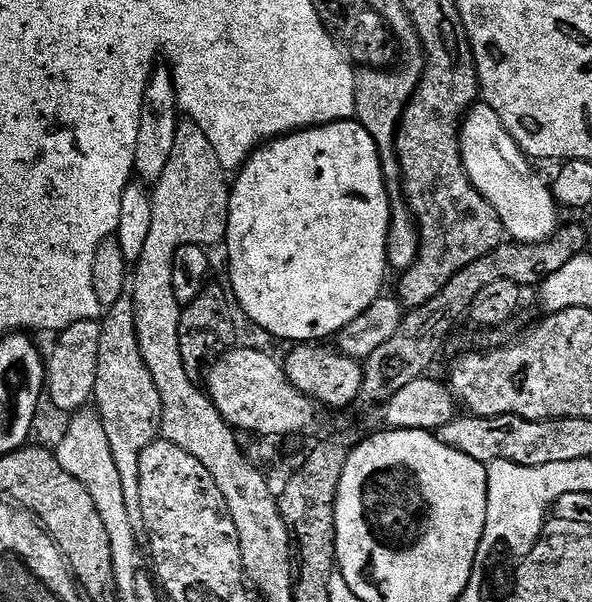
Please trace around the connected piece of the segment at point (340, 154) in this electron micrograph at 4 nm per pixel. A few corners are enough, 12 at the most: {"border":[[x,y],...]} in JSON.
{"border":[[350,119],[231,184],[252,323],[328,341],[381,298],[392,206]]}

